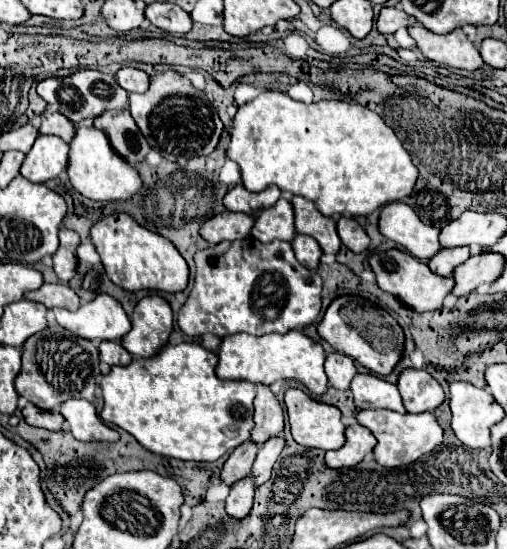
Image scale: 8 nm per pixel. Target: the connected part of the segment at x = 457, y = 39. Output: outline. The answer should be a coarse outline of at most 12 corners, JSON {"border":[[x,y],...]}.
{"border":[[415,24],[409,34],[431,62],[479,70],[483,58],[461,28],[439,36]]}

